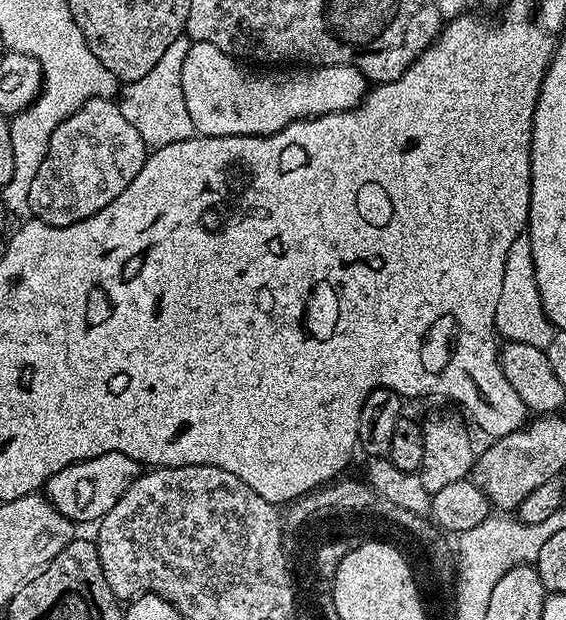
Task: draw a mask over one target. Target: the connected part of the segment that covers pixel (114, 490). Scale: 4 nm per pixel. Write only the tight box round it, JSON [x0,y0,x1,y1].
[43,453,143,525]

